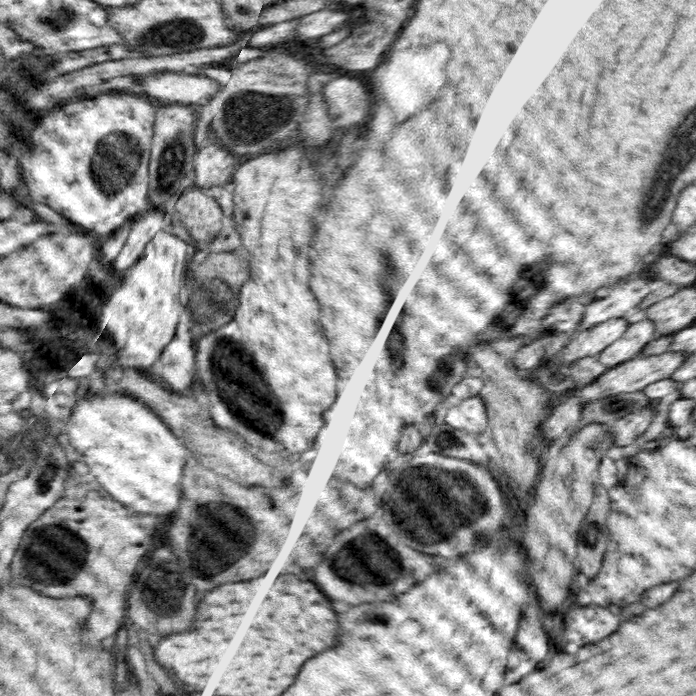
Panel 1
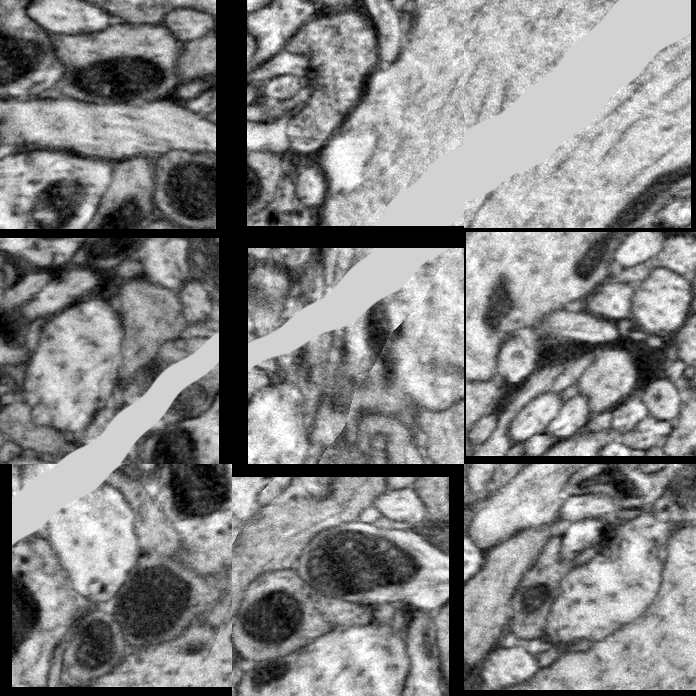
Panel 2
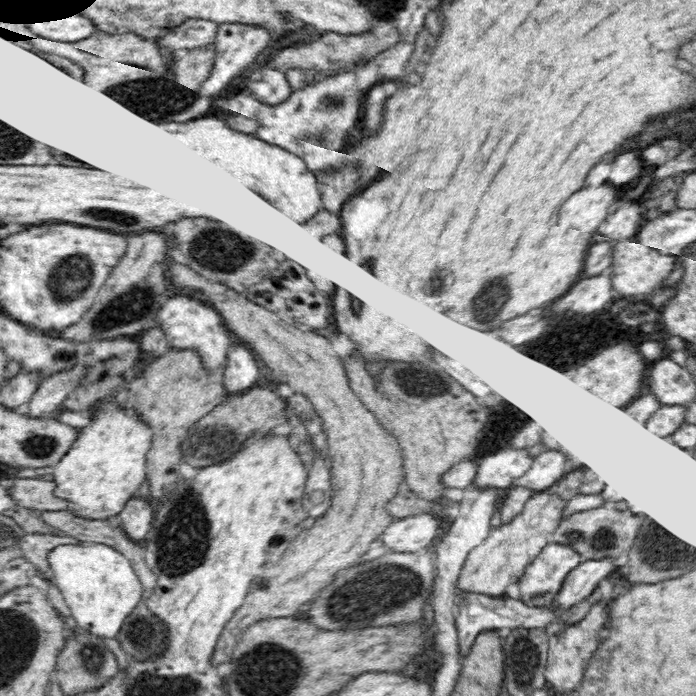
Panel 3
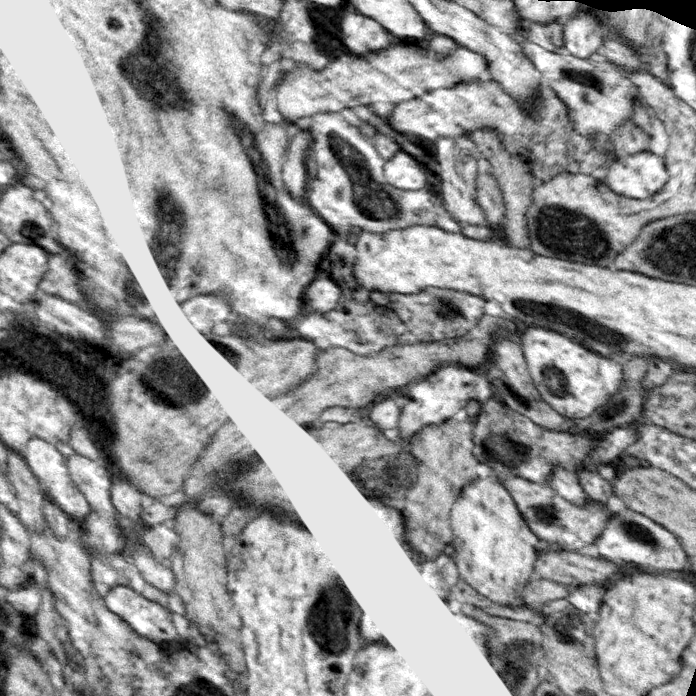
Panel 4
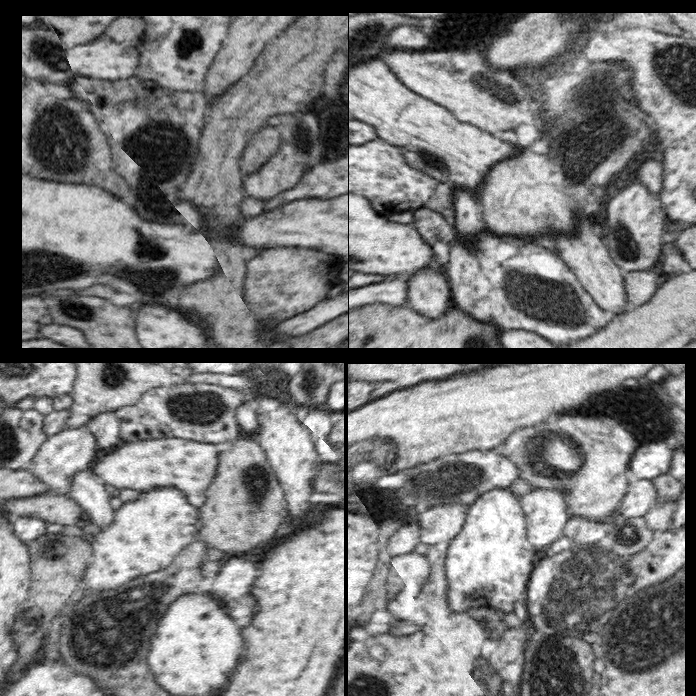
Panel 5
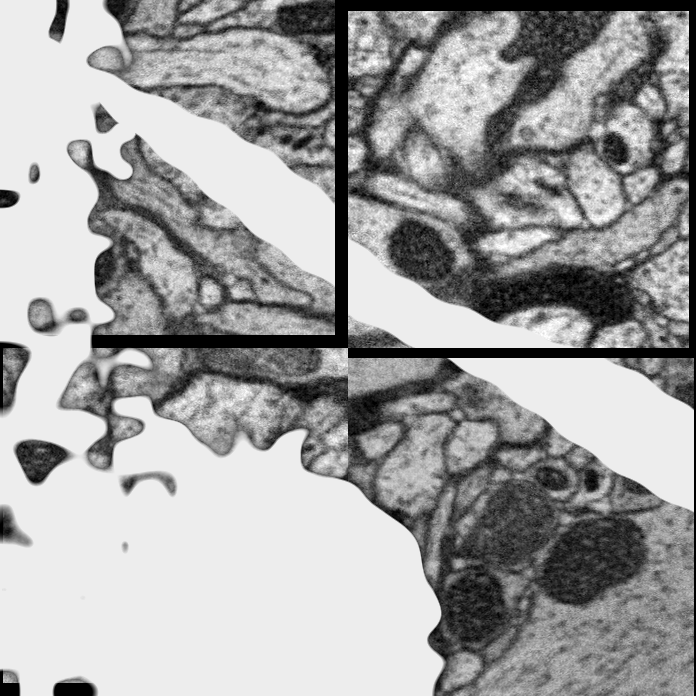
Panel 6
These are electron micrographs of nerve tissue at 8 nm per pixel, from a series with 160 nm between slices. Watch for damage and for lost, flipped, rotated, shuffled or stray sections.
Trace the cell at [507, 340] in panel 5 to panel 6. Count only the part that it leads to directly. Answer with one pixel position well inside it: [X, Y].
[515, 243]

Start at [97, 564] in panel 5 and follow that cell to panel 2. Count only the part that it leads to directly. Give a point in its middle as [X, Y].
[70, 375]

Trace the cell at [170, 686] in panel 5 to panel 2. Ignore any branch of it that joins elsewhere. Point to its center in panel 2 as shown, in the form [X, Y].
[90, 526]

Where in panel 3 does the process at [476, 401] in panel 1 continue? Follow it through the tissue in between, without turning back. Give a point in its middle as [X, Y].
[410, 534]

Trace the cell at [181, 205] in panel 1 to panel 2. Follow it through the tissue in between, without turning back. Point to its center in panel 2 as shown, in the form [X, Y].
[151, 313]

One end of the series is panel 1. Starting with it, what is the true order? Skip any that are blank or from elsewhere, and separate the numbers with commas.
1, 2, 3, 4, 6, 5

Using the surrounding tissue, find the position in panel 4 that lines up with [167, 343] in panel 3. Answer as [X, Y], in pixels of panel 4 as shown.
[472, 398]

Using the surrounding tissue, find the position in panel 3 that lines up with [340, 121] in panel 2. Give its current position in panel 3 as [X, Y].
[354, 167]

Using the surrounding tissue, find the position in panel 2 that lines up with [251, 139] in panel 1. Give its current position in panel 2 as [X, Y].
[201, 204]

